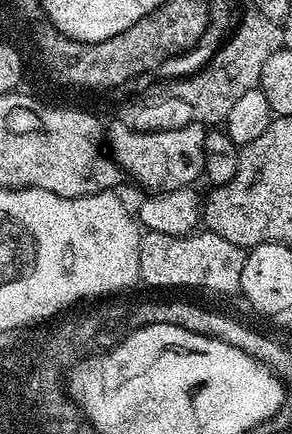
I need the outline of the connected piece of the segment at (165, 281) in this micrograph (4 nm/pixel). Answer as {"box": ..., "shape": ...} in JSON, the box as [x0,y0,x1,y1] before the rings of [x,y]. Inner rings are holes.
{"box":[139,230,246,293],"shape":[[[208,230],[194,231],[192,236],[172,236],[146,231],[139,246],[140,279],[146,280],[153,288],[206,288],[209,292],[236,293],[241,286],[245,258],[246,253],[243,249]]]}

